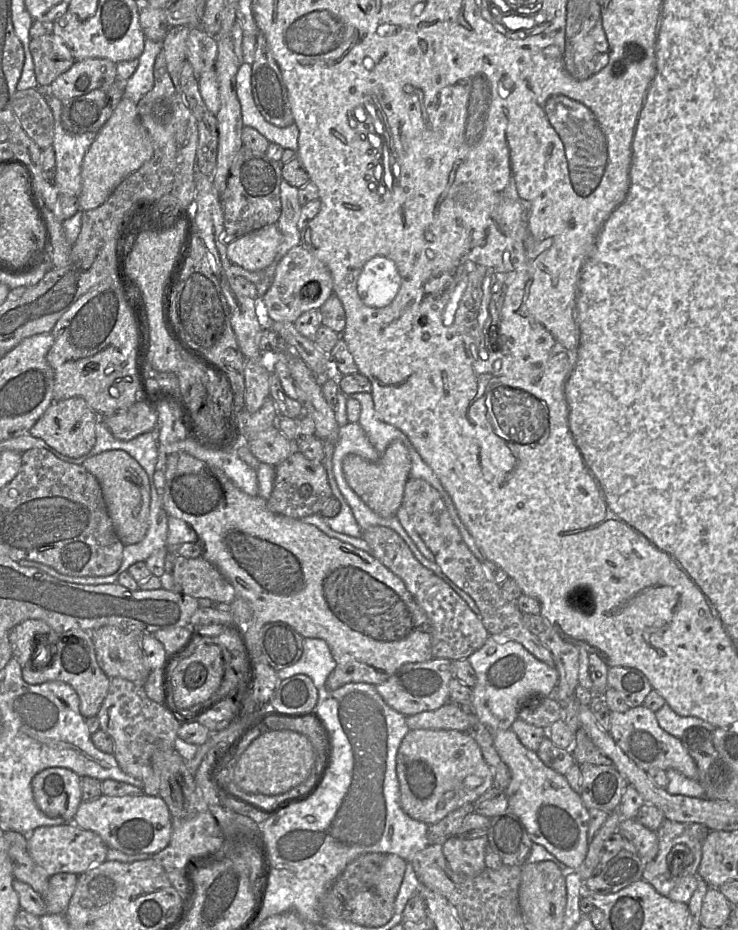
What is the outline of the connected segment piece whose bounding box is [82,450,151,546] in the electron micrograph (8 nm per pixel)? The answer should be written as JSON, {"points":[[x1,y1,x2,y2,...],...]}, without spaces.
{"points":[[123,450,103,451,82,466,98,480,114,530,124,546,142,541,148,530,151,499,149,478,142,466]]}

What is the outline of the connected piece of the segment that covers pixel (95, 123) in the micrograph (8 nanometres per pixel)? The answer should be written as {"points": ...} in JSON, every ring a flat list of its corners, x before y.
{"points":[[116,78,108,88,63,101,61,123,64,130,71,135,98,133,123,98,124,91,125,81]]}

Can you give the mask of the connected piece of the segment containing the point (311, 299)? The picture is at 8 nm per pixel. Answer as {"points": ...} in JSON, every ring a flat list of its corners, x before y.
{"points":[[301,244,277,261,273,281,259,307,267,321,294,323,303,313,319,310,332,294,330,271]]}

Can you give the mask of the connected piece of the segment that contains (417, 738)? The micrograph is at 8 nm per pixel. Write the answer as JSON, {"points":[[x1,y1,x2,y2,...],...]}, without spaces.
{"points":[[409,730,396,757,400,802,411,818,432,825,465,804,473,804,494,786,493,775,477,742,457,730]]}

